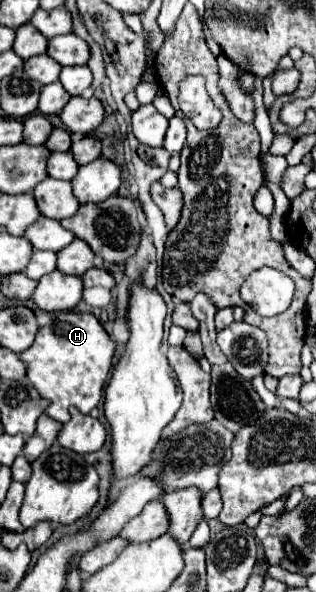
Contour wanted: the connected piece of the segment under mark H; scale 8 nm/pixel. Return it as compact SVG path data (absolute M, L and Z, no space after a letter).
M59 312L51 326L39 330L33 346L21 352L21 360L27 364L27 378L33 388L41 398L51 402L45 414L65 424L69 422L69 406L89 414L89 410L99 404L113 364L113 354L115 342L93 314Z

